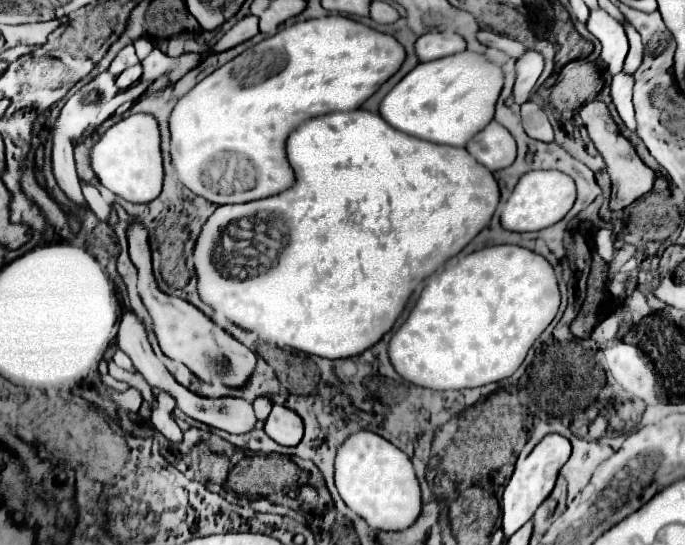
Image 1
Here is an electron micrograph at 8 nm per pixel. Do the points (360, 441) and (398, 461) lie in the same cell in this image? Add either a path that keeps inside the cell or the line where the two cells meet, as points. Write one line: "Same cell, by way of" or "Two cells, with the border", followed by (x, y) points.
Same cell, by way of (373, 456)

